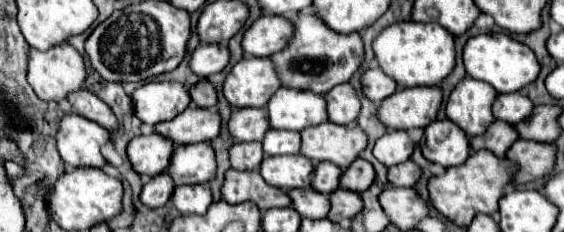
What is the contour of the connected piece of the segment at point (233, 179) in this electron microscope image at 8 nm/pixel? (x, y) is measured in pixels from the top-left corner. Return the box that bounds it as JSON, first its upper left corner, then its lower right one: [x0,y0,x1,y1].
[221,169,291,211]

